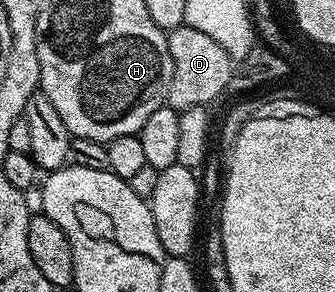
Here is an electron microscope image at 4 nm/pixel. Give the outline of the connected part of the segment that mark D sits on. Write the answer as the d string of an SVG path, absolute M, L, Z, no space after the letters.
M181 25L178 29L170 29L167 33L167 47L171 51L173 64L173 82L167 102L168 108L175 110L190 109L200 105L212 106L212 101L229 88L229 81L235 72L235 62L203 31L195 31L195 27Z

